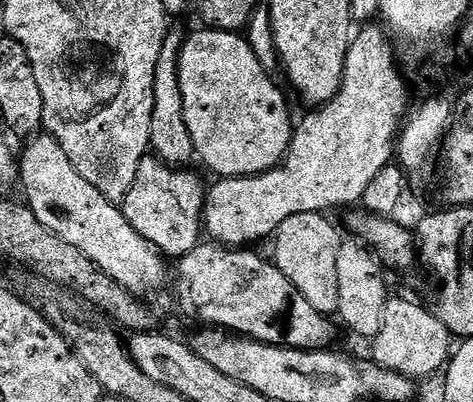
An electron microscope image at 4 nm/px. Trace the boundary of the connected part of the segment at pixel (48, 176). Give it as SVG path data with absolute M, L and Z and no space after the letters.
M46 133L30 138L25 152L20 152L19 185L25 189L24 202L67 245L75 245L107 277L119 281L134 295L144 296L144 291L157 291L165 283L166 256L131 229L131 221L121 212L118 204L112 203L90 181L81 177L63 151L63 145Z

